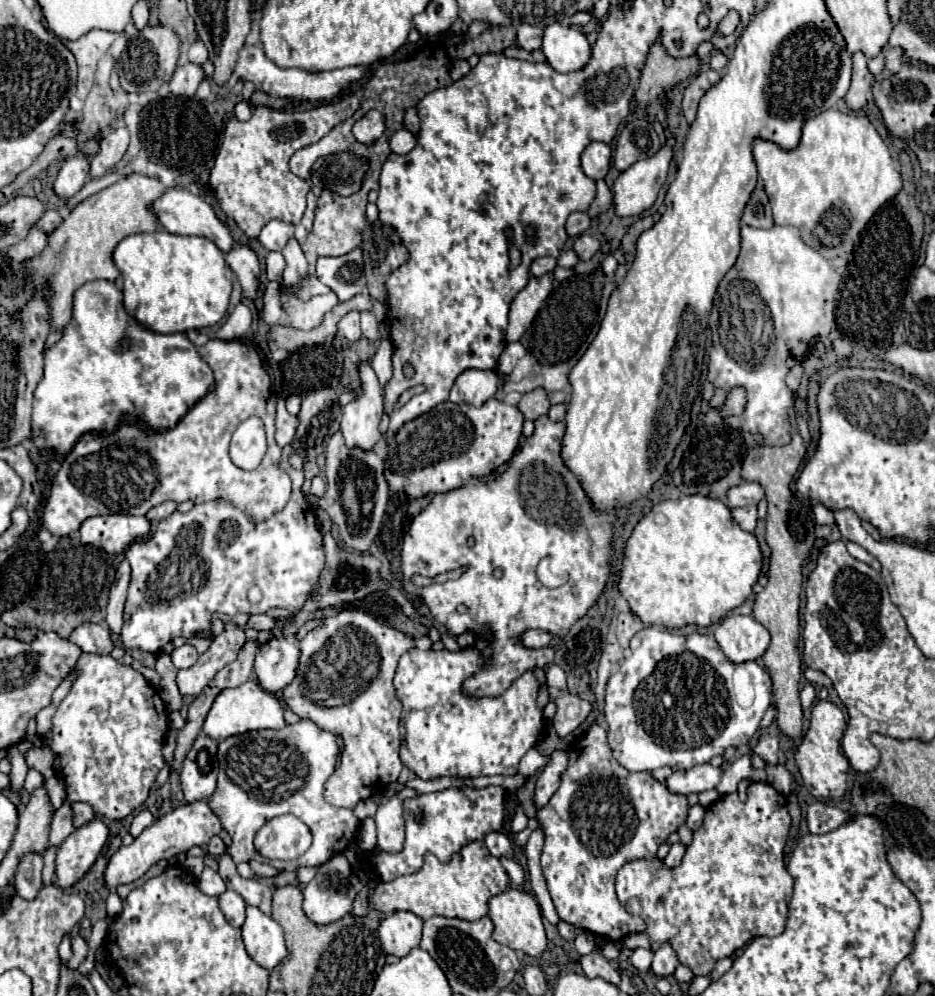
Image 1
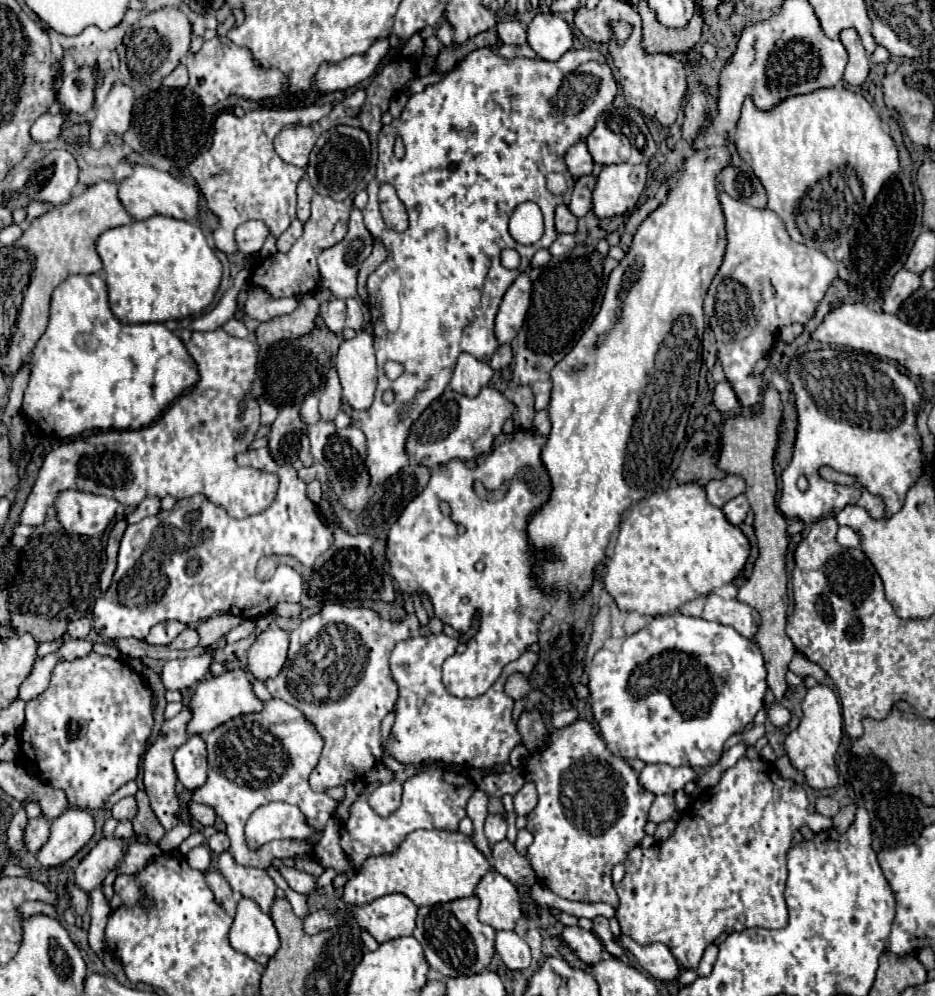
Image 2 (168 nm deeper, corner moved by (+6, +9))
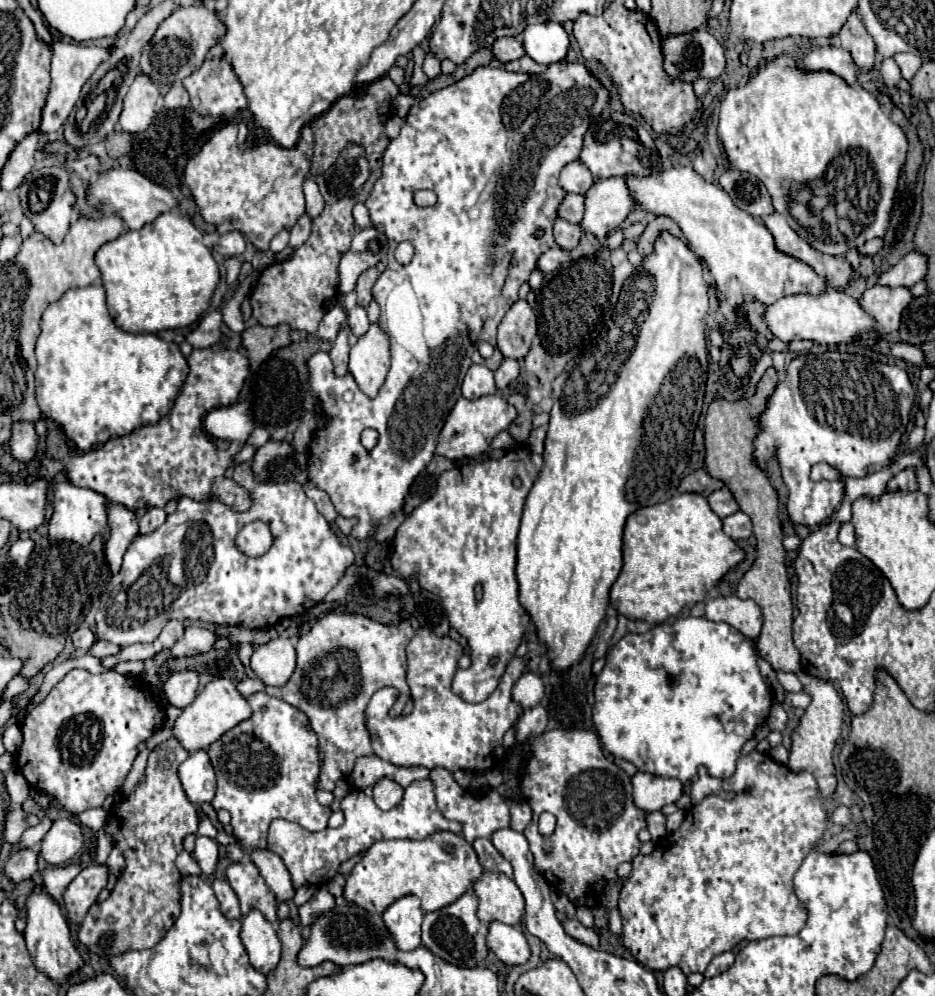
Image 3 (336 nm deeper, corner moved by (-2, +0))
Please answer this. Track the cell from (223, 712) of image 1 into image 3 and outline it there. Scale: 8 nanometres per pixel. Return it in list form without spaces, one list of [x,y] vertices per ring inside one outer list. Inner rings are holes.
[[[216,678],[212,682],[208,682],[196,696],[196,700],[192,704],[188,704],[182,714],[176,718],[176,724],[172,728],[174,738],[180,740],[180,744],[188,750],[188,752],[196,752],[196,750],[206,750],[212,742],[216,742],[224,732],[228,732],[230,728],[234,728],[236,724],[240,724],[242,720],[250,718],[252,710],[246,702],[246,698],[236,690],[234,682],[230,682],[228,678]]]

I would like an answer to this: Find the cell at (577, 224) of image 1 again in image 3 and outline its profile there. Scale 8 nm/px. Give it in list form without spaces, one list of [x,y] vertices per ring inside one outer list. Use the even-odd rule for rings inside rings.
[[[556,218],[556,222],[554,222],[554,240],[560,248],[564,248],[568,252],[574,250],[578,246],[580,234],[582,234],[582,228],[578,224],[570,224],[562,218]]]

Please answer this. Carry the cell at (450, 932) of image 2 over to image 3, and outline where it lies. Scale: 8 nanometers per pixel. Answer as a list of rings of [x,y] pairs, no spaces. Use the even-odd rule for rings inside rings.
[[[468,890],[466,894],[462,894],[456,902],[452,902],[450,906],[444,906],[436,912],[428,912],[424,914],[424,924],[422,924],[422,944],[428,946],[436,956],[444,958],[450,964],[456,966],[480,966],[482,960],[488,954],[486,948],[486,926],[478,920],[476,916],[476,908],[478,908],[478,900],[474,896],[472,890]]]

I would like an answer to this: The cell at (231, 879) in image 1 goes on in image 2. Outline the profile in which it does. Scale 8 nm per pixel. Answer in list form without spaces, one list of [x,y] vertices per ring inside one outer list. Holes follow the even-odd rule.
[[[224,851],[220,853],[220,859],[218,859],[218,871],[226,877],[234,893],[256,901],[264,913],[270,911],[276,885],[264,869],[236,865],[232,855]]]

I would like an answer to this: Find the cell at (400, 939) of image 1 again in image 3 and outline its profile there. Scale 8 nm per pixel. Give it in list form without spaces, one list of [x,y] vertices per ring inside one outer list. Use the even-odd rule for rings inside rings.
[[[402,896],[386,912],[384,922],[394,936],[400,950],[414,950],[420,946],[420,926],[424,912],[416,896]]]

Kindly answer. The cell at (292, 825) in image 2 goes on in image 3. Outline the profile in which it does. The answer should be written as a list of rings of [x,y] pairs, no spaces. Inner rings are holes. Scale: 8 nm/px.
[[[416,780],[410,786],[404,788],[404,798],[402,802],[388,810],[382,812],[372,796],[366,796],[364,790],[352,790],[352,794],[342,798],[342,812],[344,812],[344,824],[340,828],[326,828],[320,832],[308,832],[296,822],[288,822],[282,818],[276,818],[270,828],[268,828],[268,848],[274,850],[284,866],[288,868],[292,876],[292,886],[322,886],[330,878],[336,876],[338,866],[358,854],[362,848],[372,846],[378,840],[384,838],[410,838],[410,840],[422,840],[434,832],[440,830],[450,830],[454,834],[462,832],[462,826],[458,822],[446,820],[440,810],[436,808],[436,796],[434,796],[434,786],[430,780]]]

